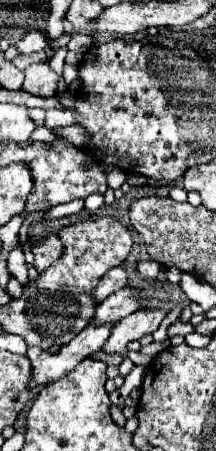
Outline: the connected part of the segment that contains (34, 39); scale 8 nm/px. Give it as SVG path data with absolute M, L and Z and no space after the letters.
M28 32L22 40L16 42L16 48L18 48L20 54L44 50L44 48L46 48L46 38L44 38L40 32Z

